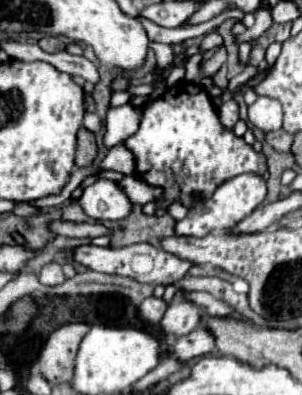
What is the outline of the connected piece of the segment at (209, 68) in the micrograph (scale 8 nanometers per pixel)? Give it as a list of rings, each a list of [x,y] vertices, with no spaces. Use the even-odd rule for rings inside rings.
[[[218,46],[216,48],[216,52],[214,52],[214,56],[210,56],[204,64],[202,64],[202,74],[204,74],[204,78],[212,78],[218,70],[220,70],[220,66],[226,62],[226,48],[224,46]]]

